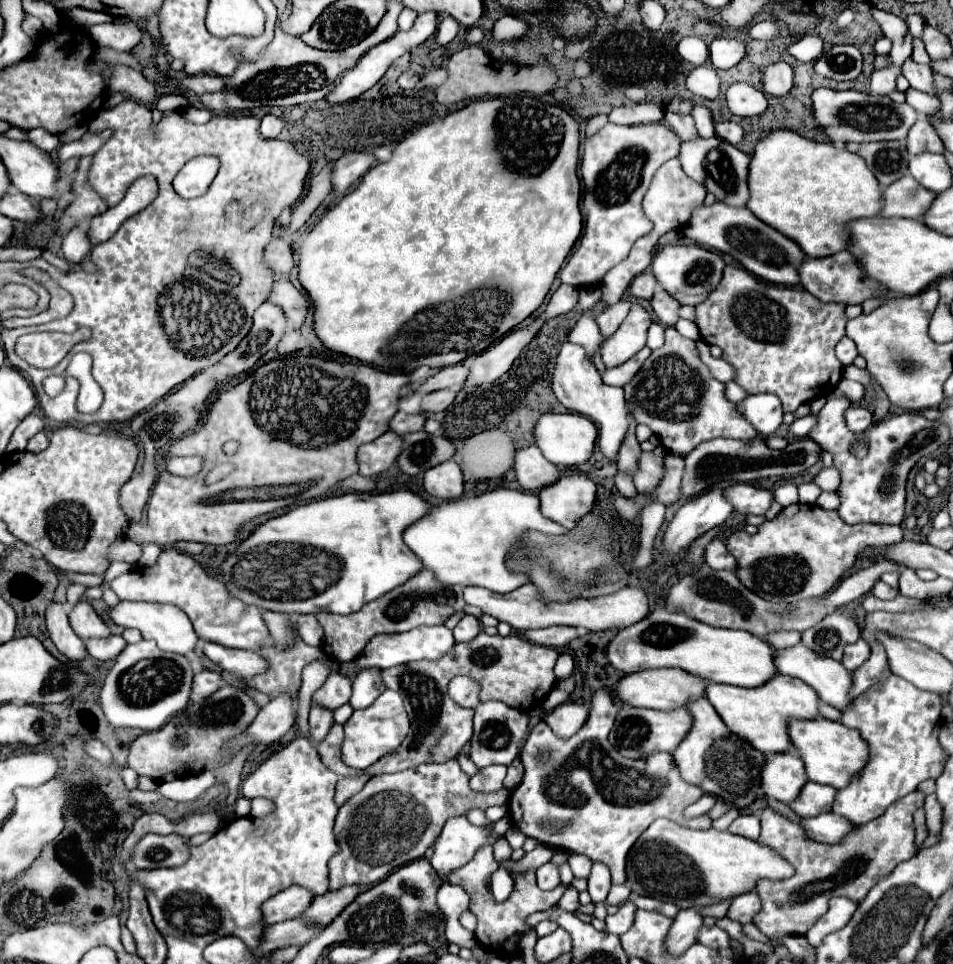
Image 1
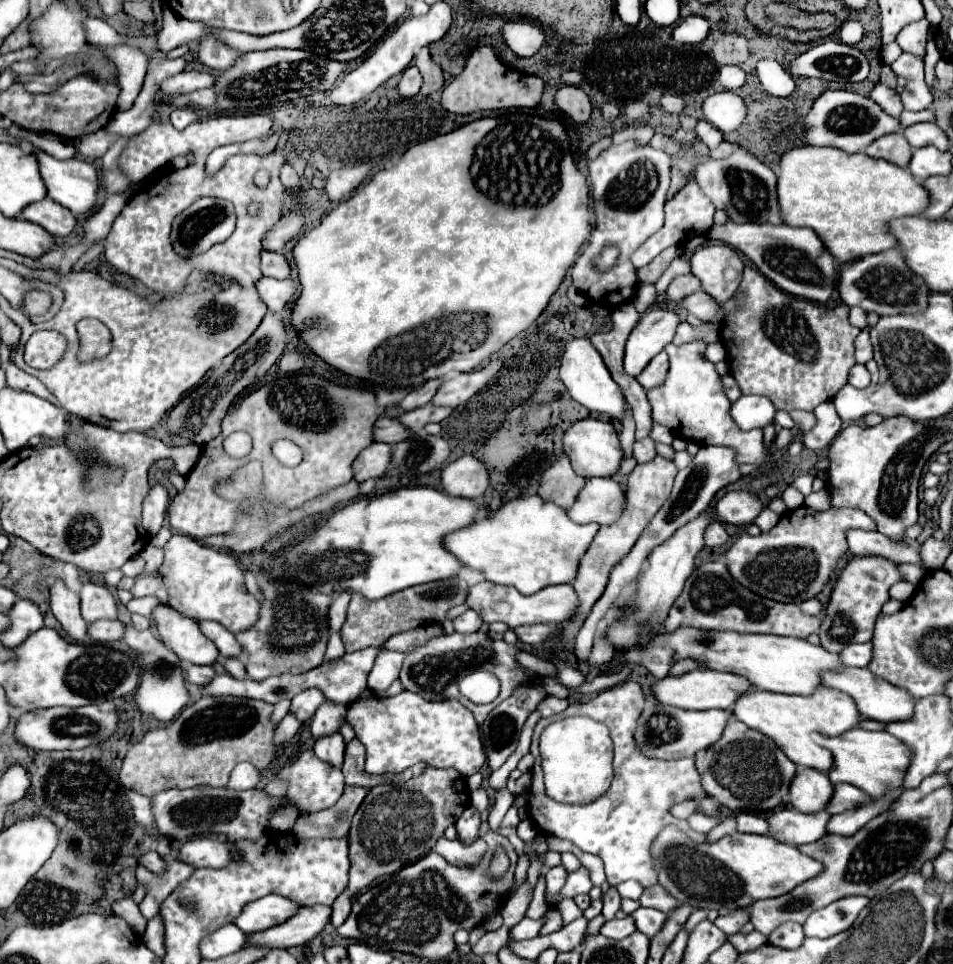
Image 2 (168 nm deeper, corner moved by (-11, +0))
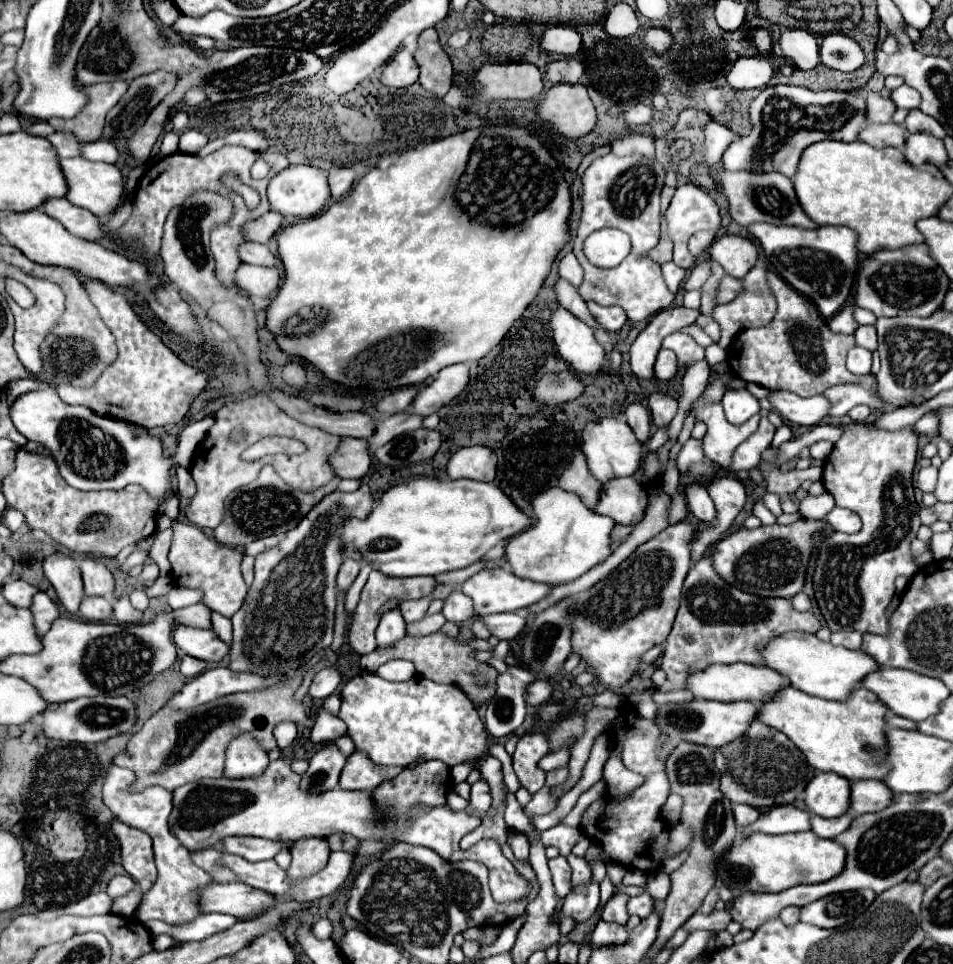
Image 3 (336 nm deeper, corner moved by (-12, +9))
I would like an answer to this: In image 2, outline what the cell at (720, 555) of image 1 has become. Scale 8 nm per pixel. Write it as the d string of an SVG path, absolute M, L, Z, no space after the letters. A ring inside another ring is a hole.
M712 521L708 527L706 527L706 531L704 531L704 541L706 541L706 545L708 547L716 547L716 549L720 549L720 547L724 547L726 543L728 543L728 533L724 531L724 527L722 527L722 523L720 521Z

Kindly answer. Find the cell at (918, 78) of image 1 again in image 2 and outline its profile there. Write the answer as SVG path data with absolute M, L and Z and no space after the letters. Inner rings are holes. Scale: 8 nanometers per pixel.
M926 17L918 19L918 21L912 21L912 23L902 27L902 31L896 37L896 43L902 47L902 51L924 57L928 29L930 29L930 23L928 23Z

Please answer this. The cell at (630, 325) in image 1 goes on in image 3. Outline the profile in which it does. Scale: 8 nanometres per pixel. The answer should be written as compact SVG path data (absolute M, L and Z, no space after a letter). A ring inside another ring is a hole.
M665 308L653 316L653 320L645 326L645 330L635 338L631 344L631 370L639 378L651 378L653 376L653 364L657 358L657 352L661 348L661 342L665 336L689 326L699 316L699 310L689 308Z

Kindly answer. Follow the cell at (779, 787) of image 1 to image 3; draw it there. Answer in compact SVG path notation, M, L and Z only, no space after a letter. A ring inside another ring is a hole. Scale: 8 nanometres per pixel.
M817 772L805 786L805 804L811 814L833 818L849 810L849 780L831 772Z

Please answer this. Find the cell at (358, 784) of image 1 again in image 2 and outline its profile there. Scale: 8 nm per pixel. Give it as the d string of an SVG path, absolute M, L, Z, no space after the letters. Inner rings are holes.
M346 787L344 795L330 809L312 813L308 819L298 819L294 833L298 839L316 839L316 837L346 837L350 831L352 817L360 807L368 791L362 787Z

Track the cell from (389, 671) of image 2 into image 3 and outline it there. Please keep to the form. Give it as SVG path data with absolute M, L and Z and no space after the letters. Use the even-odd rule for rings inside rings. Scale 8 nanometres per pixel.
M389 610L377 626L377 648L393 648L395 642L405 638L407 628L399 610Z

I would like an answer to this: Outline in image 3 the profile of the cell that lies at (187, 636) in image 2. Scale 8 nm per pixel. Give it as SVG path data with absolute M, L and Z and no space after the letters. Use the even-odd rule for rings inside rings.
M181 624L173 632L173 640L185 654L205 662L219 662L229 652L229 646L221 642L213 630L201 630Z

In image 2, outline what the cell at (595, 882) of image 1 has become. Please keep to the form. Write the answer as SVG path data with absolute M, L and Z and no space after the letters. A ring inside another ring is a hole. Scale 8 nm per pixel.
M610 887L610 891L604 895L604 909L602 909L602 915L606 921L616 917L616 913L620 909L620 901L622 901L622 897L618 895L618 891L614 887Z

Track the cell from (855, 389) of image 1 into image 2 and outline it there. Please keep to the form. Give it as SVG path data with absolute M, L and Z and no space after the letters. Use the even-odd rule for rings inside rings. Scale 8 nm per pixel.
M856 363L852 369L850 369L850 377L848 377L848 383L862 389L862 387L868 387L870 385L870 373L866 369L866 365L860 365Z

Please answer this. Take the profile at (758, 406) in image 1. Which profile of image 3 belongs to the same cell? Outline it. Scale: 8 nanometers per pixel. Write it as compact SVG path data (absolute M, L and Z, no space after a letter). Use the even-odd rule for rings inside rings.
M747 388L727 390L721 402L723 402L723 408L725 408L725 416L731 424L743 424L751 416L759 414L759 410L761 410L759 400Z

